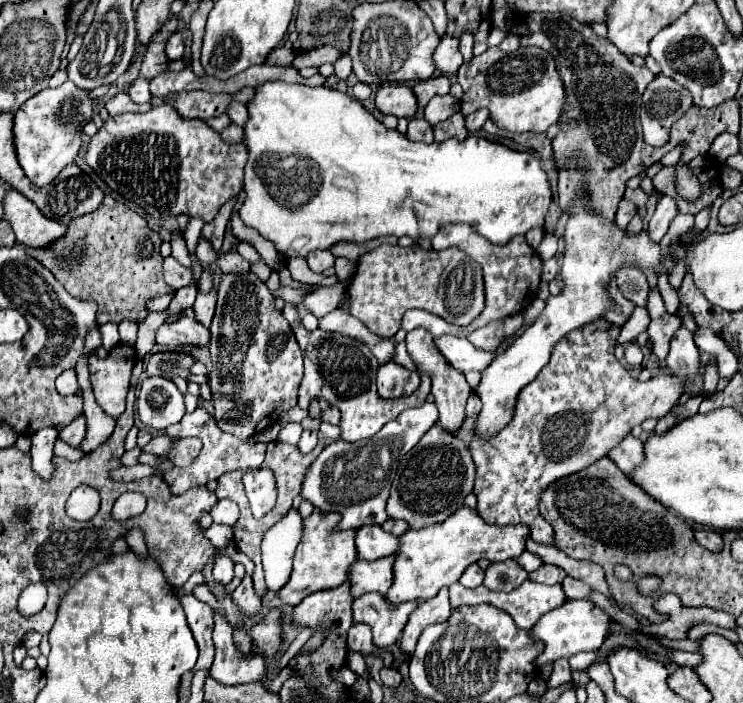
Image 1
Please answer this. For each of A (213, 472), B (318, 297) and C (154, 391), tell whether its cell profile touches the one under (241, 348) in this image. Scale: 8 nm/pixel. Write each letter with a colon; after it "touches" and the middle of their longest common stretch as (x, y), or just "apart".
A: touches (224, 432)
B: apart
C: apart

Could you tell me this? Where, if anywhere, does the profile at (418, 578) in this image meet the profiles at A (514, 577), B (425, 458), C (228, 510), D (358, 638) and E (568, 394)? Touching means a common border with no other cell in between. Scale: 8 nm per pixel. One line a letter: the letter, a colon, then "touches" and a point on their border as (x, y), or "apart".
A: touches (503, 560)
B: touches (437, 523)
C: apart
D: apart
E: touches (504, 524)

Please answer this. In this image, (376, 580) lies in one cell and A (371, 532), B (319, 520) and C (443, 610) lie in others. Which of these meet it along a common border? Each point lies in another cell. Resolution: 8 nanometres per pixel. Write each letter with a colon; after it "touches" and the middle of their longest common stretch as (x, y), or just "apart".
A: touches (376, 559)
B: touches (349, 569)
C: apart

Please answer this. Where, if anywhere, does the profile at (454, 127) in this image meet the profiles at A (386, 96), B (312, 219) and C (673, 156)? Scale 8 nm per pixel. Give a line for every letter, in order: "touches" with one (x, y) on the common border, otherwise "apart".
A: apart
B: touches (453, 136)
C: apart

